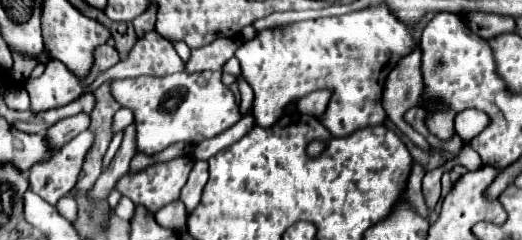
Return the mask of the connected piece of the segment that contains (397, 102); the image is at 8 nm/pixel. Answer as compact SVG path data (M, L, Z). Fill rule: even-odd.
M419 45L413 49L411 55L399 61L399 65L389 73L385 91L383 91L383 107L387 109L389 119L409 137L415 145L424 151L429 151L430 146L426 139L403 121L403 113L409 107L423 105L423 77L421 77L421 57Z

